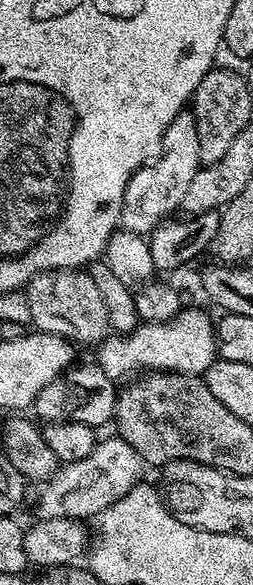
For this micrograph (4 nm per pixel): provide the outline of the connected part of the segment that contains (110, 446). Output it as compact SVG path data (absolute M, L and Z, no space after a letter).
M111 437L95 442L94 451L81 461L63 463L51 479L46 480L36 506L38 519L93 520L108 505L120 501L143 478L142 459L123 439Z

